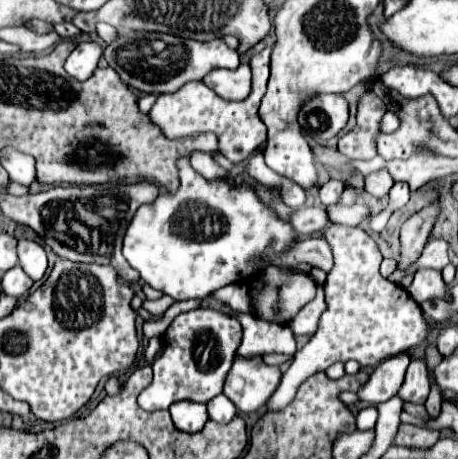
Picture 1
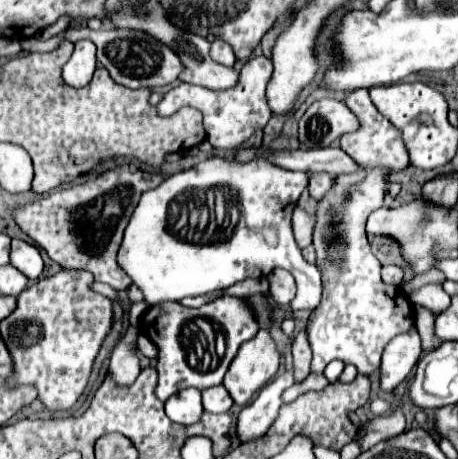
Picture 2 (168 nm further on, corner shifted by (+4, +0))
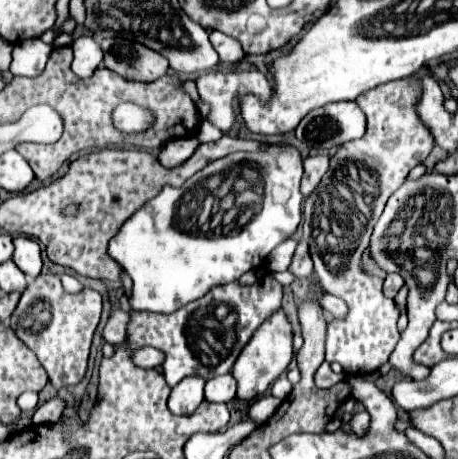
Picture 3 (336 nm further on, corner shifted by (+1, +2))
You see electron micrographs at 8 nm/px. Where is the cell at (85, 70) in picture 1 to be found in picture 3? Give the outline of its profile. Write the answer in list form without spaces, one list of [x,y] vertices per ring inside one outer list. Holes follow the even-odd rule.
[[[81,36],[71,44],[71,48],[75,52],[75,60],[71,64],[73,72],[79,78],[89,78],[103,60],[101,46],[91,36]]]

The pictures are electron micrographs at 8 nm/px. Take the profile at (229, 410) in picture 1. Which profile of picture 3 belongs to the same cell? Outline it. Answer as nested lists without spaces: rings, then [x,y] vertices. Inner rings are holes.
[[[231,374],[215,376],[205,384],[205,398],[209,402],[229,402],[235,398],[235,378]]]

